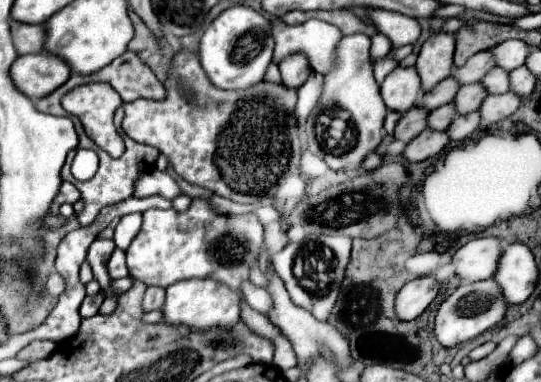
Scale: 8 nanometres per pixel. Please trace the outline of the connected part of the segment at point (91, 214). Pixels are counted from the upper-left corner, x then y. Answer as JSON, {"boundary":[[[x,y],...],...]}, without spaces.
{"boundary":[[[71,118],[71,120],[73,120],[73,124],[75,124],[77,134],[79,134],[79,146],[81,146],[81,148],[91,148],[91,150],[95,150],[95,152],[99,154],[99,170],[97,170],[97,174],[95,174],[91,180],[87,180],[87,182],[81,182],[81,180],[73,178],[73,174],[71,174],[71,162],[73,162],[75,150],[69,152],[67,162],[65,162],[63,170],[61,170],[61,178],[67,180],[67,182],[71,182],[71,184],[75,184],[77,190],[81,192],[81,200],[85,202],[85,208],[83,208],[81,214],[77,214],[77,220],[79,220],[81,226],[87,226],[87,224],[91,224],[91,222],[97,218],[97,214],[99,214],[99,210],[101,210],[103,206],[109,206],[109,204],[115,204],[115,202],[119,202],[119,200],[125,200],[125,198],[133,196],[137,178],[139,178],[141,174],[145,174],[147,170],[151,170],[151,166],[157,162],[157,158],[159,158],[161,152],[159,152],[157,148],[153,148],[153,146],[139,144],[139,142],[135,142],[135,140],[131,140],[129,136],[123,134],[123,140],[125,140],[127,150],[125,150],[125,154],[119,156],[119,158],[111,158],[105,150],[101,150],[99,146],[95,146],[95,142],[93,142],[91,138],[87,138],[87,134],[83,132],[83,126],[79,126],[79,120],[77,120],[77,118]]]}

